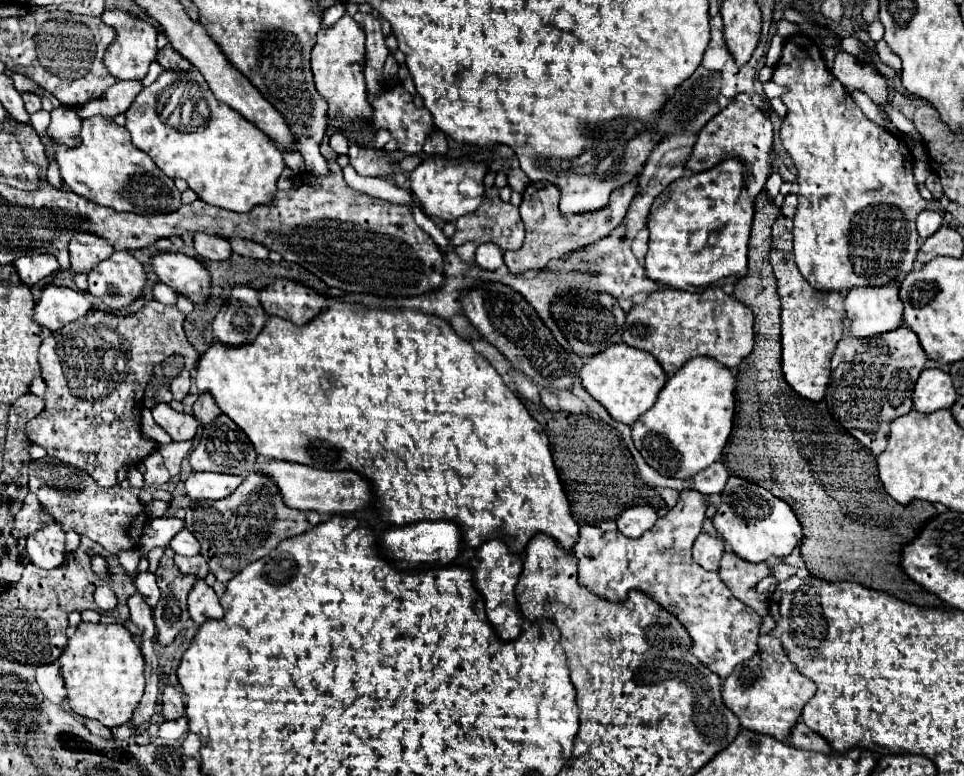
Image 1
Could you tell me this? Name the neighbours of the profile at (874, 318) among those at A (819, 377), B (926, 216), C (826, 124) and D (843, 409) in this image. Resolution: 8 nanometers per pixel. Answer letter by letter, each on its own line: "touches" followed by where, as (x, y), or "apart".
A: touches (844, 305)
B: apart
C: touches (872, 285)
D: touches (875, 335)

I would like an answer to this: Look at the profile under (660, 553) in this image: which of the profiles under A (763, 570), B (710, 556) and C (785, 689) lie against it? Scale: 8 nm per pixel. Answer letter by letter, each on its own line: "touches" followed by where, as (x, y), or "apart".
A: touches (736, 596)
B: touches (696, 561)
C: touches (746, 659)

